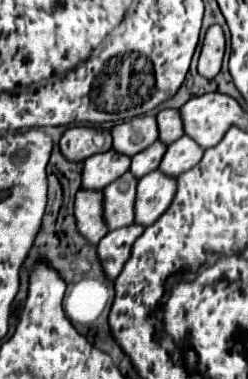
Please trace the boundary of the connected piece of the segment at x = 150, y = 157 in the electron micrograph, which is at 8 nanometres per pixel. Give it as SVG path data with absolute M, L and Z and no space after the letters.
M156 140L152 146L148 146L146 150L138 152L136 156L132 156L132 164L130 164L130 172L136 176L136 178L142 178L144 174L148 172L154 172L160 164L160 158L164 156L164 150L166 146Z

